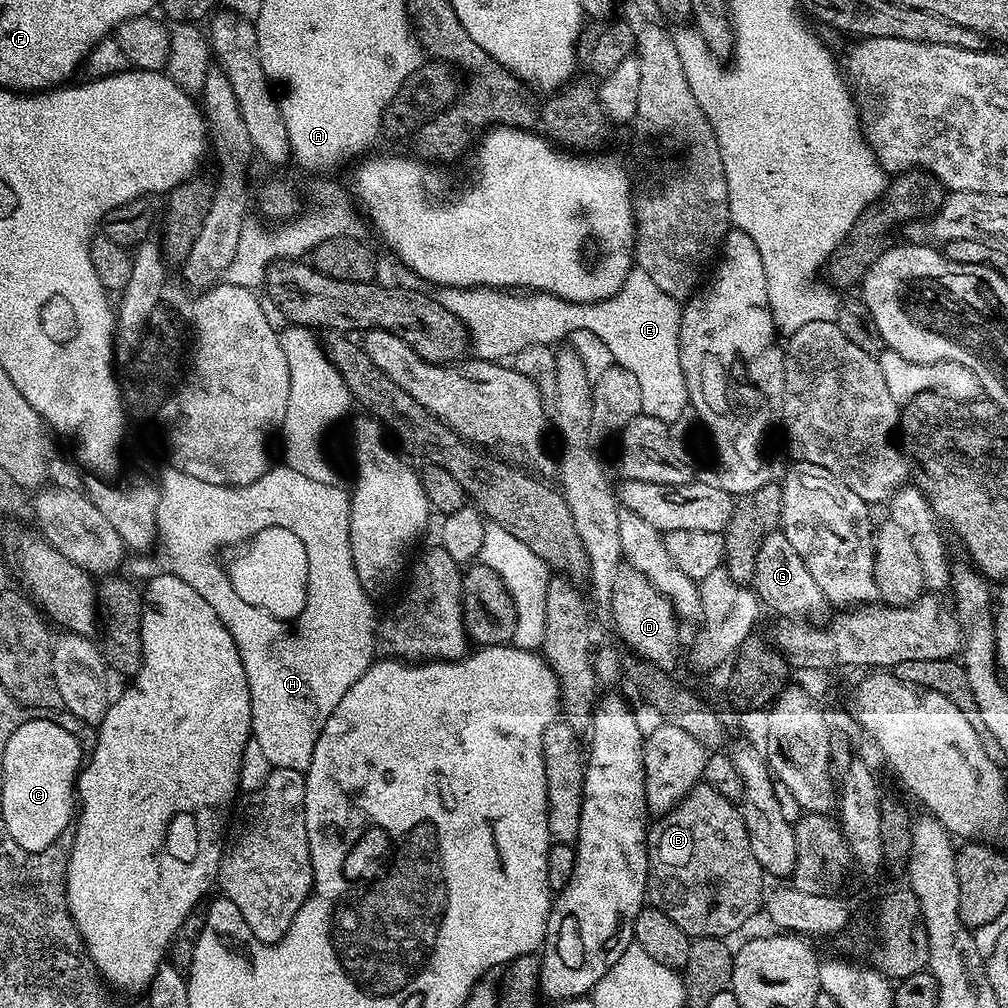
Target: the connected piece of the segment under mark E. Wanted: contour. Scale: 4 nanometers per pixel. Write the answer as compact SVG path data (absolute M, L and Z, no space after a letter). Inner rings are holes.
M639 266L633 267L632 273L622 282L620 292L609 300L599 300L593 304L575 304L549 292L535 294L517 294L512 290L498 288L444 288L438 299L450 314L457 316L468 329L471 347L476 348L475 355L481 360L503 361L503 356L514 358L526 346L547 344L556 346L559 340L567 338L571 332L589 332L604 343L604 348L613 356L619 367L630 370L634 378L638 378L638 386L642 390L641 413L658 418L663 424L674 425L674 436L677 441L684 440L695 428L698 428L696 409L690 406L686 378L682 374L682 358L680 357L680 313L681 305L666 290L658 290L654 278L646 274Z

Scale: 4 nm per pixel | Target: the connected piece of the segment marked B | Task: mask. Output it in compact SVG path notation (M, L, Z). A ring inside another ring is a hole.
M701 782L694 785L670 811L663 813L657 820L660 821L657 824L655 821L648 830L647 899L650 901L651 907L662 910L662 914L666 914L666 918L670 918L670 922L675 922L676 925L682 926L682 930L690 938L697 936L728 938L731 932L738 931L759 908L761 911L762 905L766 900L766 887L764 888L766 873L764 867L758 862L758 858L754 858L754 850L750 850L750 834L746 830L746 822L742 818L739 807L733 801L722 798L722 794L718 794L718 790L714 790L708 784Z

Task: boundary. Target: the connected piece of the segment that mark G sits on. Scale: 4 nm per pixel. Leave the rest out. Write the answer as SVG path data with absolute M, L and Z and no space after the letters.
M782 530L768 532L758 546L754 587L765 609L773 608L784 618L793 618L798 622L815 621L815 616L822 615L830 608L822 590L818 590L818 582L814 582L810 570L806 570L806 562L798 558L794 546L786 542L786 534Z

